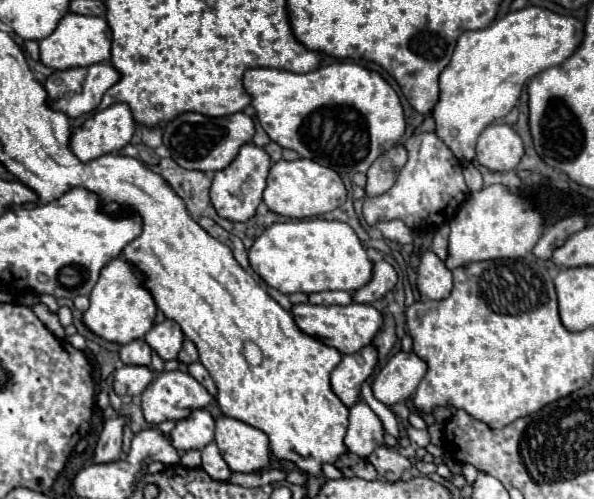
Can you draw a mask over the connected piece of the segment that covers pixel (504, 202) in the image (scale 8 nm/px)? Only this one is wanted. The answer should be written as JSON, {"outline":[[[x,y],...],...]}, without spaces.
{"outline":[[[495,184],[473,192],[463,202],[463,210],[455,214],[449,222],[449,246],[445,266],[449,270],[459,266],[469,266],[481,260],[497,260],[497,258],[523,258],[527,256],[543,232],[543,218],[533,208],[531,200],[519,198],[511,194],[505,186]]]}

